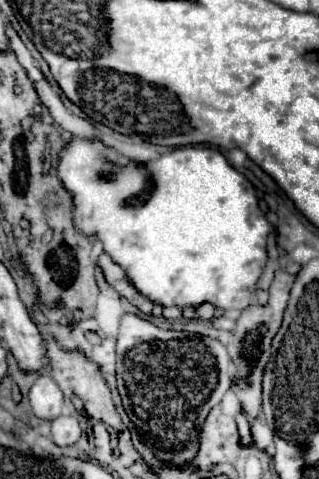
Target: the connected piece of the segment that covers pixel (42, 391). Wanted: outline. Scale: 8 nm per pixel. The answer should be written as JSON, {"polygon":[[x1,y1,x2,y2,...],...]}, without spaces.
{"polygon":[[39,375,35,385,29,391,31,409,39,419,53,421,61,415,63,407,63,393,57,387,57,383,49,375]]}

